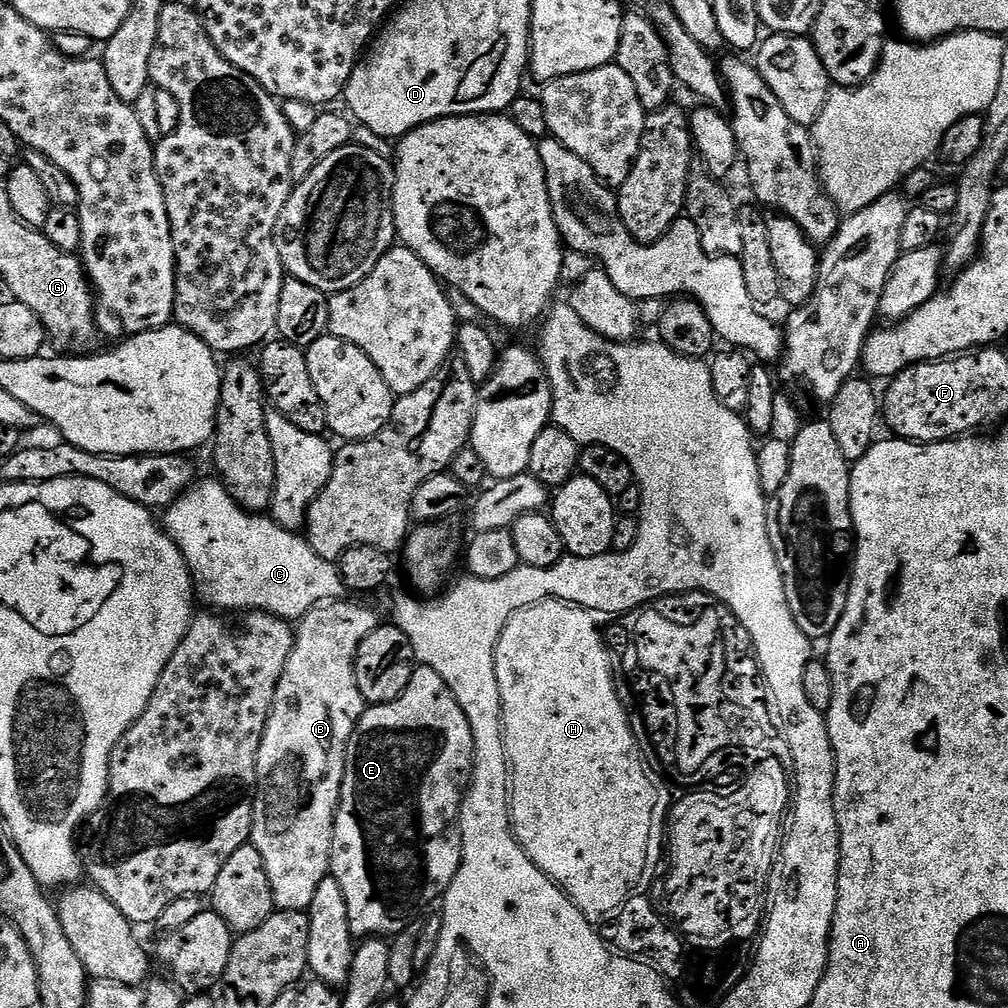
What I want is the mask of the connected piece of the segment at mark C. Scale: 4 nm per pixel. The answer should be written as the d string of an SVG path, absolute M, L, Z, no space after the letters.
M201 479L186 489L166 509L162 516L162 527L183 554L192 575L195 595L212 610L240 608L273 612L289 622L299 621L310 609L333 600L343 600L349 595L348 587L342 582L340 569L326 558L318 558L300 532L286 530L268 514L248 512L230 495L219 479Z

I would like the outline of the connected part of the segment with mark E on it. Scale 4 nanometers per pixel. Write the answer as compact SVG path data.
M416 667L406 690L396 700L365 707L346 750L346 770L340 791L340 806L336 810L330 869L331 875L336 877L338 886L342 886L342 894L346 894L346 910L350 918L350 930L353 937L395 938L401 932L409 931L413 927L412 919L415 918L416 912L422 911L431 900L439 901L450 886L450 882L454 882L464 853L460 833L460 807L464 805L464 794L468 791L468 784L472 781L472 759L474 757L476 757L476 751L470 722L466 718L462 706L458 706L450 686L446 686L446 682L442 682L442 678L430 668Z

